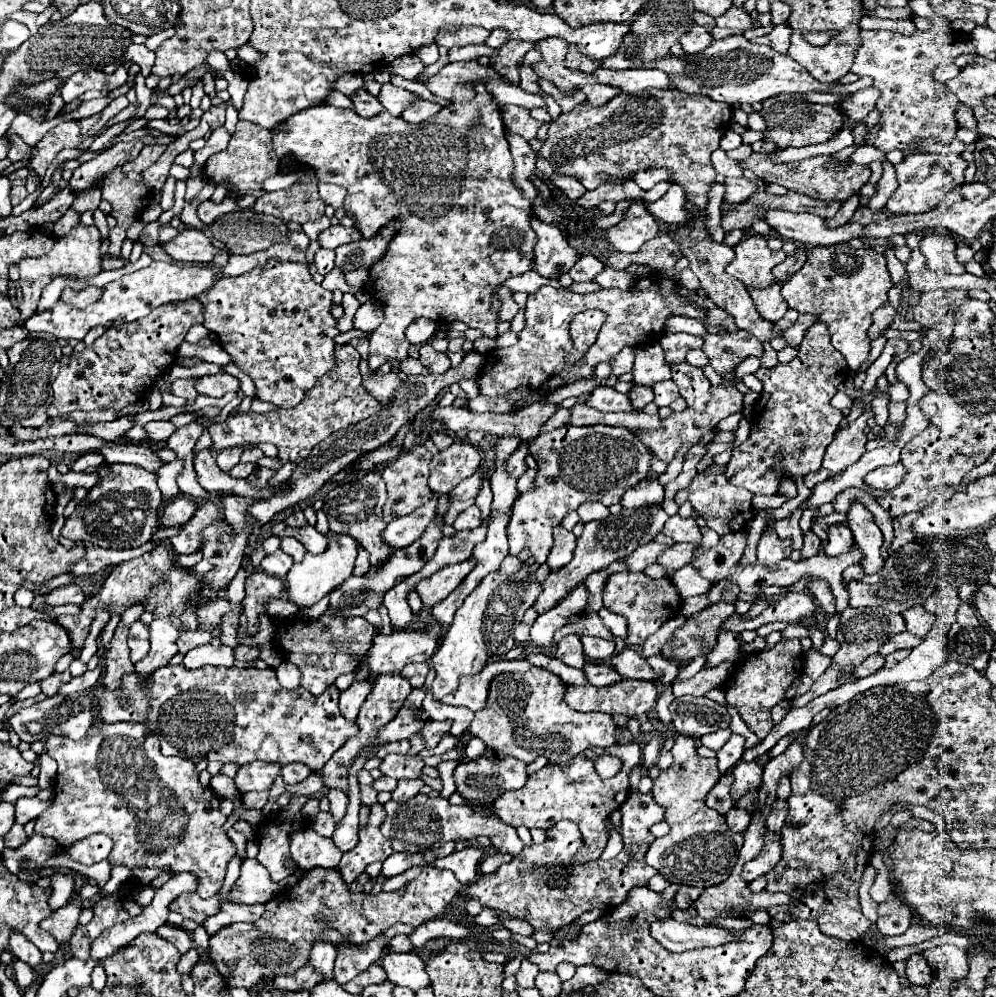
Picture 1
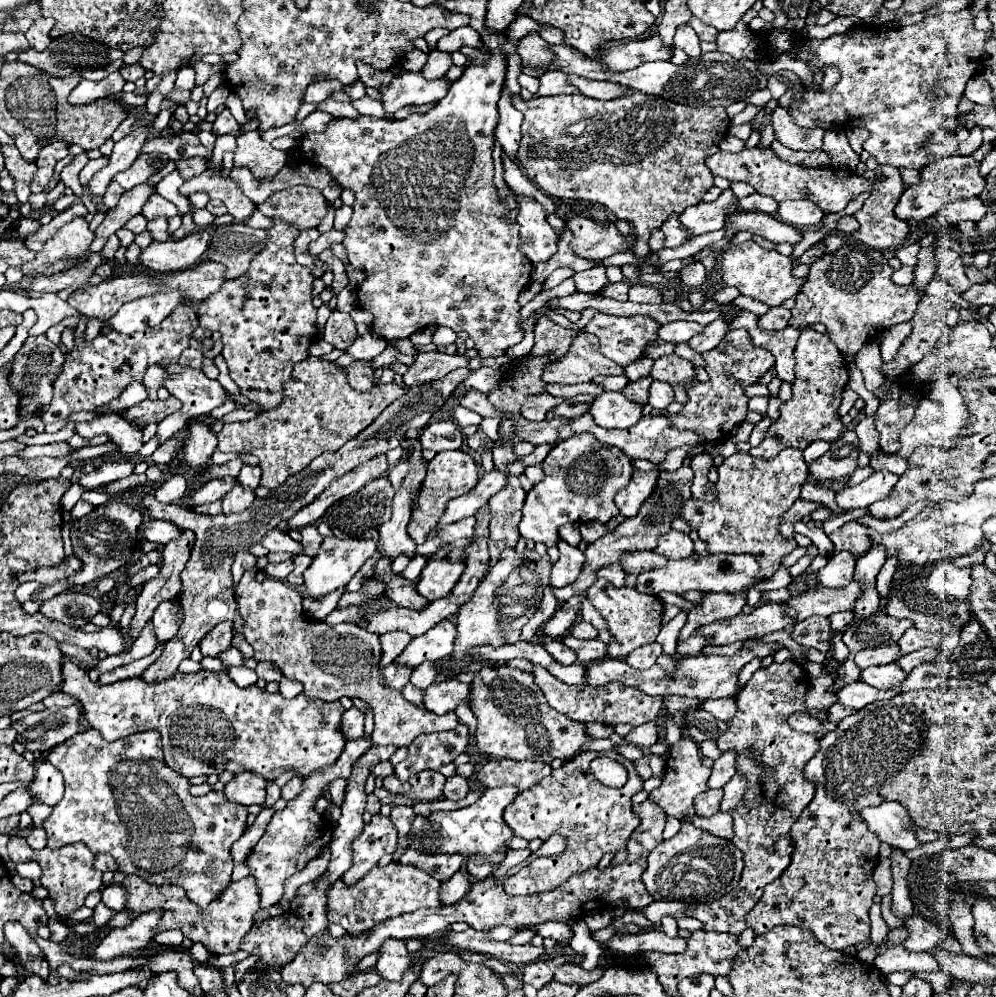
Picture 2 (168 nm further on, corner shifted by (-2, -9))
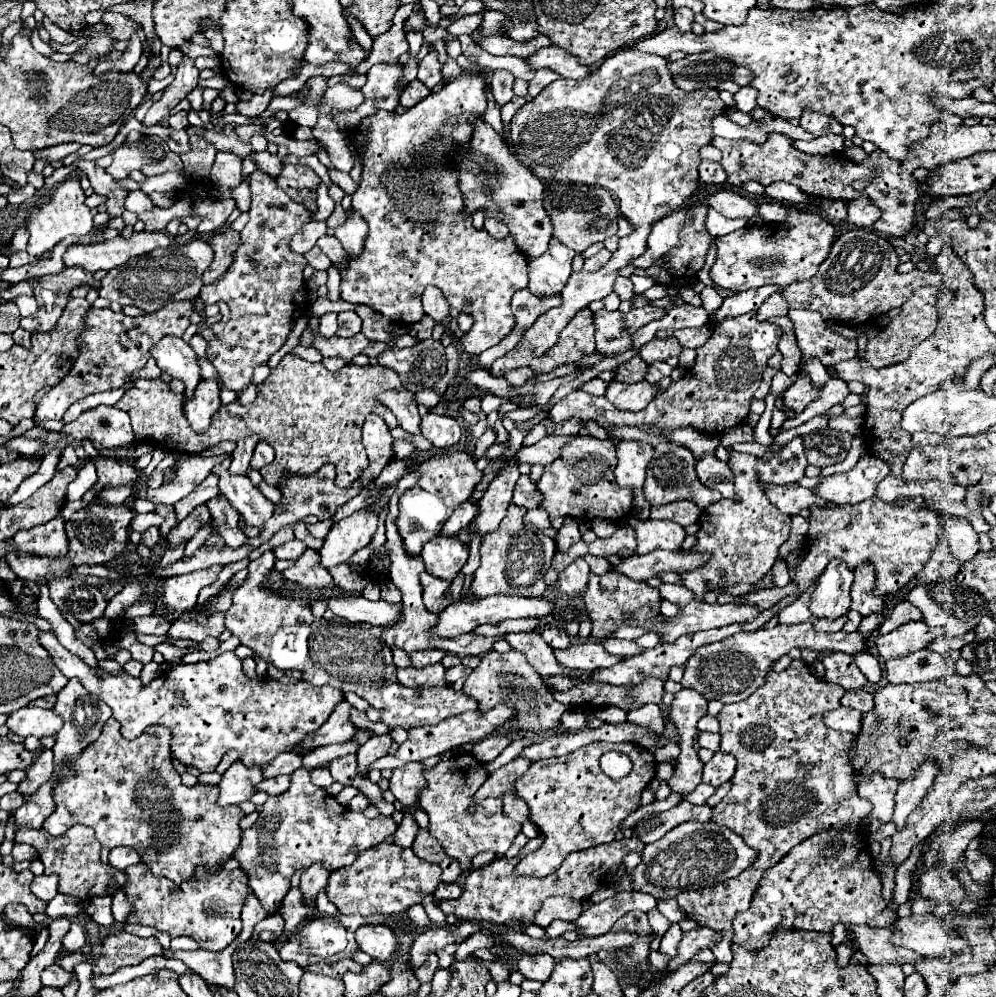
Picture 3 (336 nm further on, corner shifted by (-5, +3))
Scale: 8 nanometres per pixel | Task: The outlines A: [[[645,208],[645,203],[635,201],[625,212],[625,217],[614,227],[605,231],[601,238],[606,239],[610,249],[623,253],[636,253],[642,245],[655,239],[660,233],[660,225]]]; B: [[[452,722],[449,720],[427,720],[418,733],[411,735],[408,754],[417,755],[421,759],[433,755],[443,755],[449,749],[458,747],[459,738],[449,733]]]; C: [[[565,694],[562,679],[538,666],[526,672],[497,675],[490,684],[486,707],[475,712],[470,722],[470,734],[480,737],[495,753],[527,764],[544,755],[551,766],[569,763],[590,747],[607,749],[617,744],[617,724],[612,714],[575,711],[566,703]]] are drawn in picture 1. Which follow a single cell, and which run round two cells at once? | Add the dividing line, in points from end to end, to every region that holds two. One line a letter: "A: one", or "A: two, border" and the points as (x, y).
A: one
B: two, border (448, 732), (432, 748), (424, 749), (419, 754)
C: one

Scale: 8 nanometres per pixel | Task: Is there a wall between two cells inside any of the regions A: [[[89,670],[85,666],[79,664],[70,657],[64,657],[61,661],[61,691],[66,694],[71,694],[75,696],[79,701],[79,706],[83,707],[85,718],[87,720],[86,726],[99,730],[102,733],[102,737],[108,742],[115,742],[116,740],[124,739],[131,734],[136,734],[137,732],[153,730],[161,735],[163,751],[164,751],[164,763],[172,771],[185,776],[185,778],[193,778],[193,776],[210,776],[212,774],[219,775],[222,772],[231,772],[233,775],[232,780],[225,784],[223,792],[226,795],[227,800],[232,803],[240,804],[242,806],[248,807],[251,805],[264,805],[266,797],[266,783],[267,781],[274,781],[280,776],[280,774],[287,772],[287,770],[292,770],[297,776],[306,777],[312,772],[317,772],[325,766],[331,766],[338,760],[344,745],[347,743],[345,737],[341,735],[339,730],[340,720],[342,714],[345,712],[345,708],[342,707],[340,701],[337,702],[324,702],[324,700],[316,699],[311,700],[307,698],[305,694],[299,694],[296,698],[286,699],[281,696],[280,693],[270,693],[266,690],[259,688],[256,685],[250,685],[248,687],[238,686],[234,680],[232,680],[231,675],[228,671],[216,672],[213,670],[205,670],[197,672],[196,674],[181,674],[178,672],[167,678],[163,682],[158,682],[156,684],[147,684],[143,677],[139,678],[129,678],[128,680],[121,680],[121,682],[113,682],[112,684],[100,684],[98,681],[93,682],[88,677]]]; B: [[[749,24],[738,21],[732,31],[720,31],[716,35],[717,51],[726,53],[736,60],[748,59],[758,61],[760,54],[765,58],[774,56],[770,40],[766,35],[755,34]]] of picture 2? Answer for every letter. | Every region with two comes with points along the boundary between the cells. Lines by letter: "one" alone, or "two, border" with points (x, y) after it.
A: two, border (233, 775), (243, 771), (254, 771), (266, 781)
B: one

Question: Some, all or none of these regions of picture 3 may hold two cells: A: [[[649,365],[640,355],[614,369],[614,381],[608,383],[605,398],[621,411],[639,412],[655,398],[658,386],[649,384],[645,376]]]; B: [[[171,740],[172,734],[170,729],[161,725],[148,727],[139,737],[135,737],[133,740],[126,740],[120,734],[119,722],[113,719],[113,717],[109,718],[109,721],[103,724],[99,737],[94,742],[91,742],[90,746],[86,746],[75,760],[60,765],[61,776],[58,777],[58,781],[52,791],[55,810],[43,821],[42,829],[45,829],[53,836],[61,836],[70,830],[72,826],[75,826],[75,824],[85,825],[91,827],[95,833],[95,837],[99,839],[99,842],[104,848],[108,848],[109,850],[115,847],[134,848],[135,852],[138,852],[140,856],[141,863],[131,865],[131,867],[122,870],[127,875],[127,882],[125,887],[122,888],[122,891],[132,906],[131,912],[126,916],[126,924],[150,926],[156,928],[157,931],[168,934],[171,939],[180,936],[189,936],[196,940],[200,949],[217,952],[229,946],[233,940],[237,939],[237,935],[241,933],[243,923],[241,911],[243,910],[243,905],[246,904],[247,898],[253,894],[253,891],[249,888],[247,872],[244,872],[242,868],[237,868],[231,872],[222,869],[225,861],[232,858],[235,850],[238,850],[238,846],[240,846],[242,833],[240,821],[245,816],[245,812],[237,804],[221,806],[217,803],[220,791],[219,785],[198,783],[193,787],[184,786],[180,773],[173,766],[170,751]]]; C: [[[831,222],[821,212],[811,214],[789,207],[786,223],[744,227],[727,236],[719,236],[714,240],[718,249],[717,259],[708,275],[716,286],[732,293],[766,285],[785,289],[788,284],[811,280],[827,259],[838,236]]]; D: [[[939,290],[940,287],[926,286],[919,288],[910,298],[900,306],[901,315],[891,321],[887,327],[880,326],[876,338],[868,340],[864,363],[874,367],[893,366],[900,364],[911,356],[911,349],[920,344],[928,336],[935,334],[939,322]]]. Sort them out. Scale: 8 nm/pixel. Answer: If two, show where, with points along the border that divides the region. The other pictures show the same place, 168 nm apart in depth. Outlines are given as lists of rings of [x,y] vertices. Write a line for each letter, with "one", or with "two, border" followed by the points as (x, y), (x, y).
A: two, border (644, 379), (634, 383), (614, 381)
B: two, border (141, 863), (153, 874), (176, 883), (192, 878), (200, 866), (211, 871), (221, 869)
C: one
D: one

